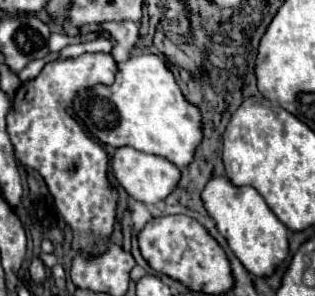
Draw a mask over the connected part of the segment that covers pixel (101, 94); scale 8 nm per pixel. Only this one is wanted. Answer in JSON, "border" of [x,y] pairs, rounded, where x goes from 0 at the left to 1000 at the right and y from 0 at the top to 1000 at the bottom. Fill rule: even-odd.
{"border":[[[486,179],[454,186],[416,186],[403,206],[371,213],[371,253],[359,287],[295,287],[283,301],[257,301],[244,328],[225,341],[232,389],[244,409],[327,490],[352,497],[422,497],[435,510],[505,524],[530,544],[543,544],[562,564],[587,564],[613,544],[613,517],[625,490],[638,483],[638,382],[619,355],[594,348],[594,334],[575,314],[568,280],[556,274],[543,233],[530,226],[524,199]]]}

